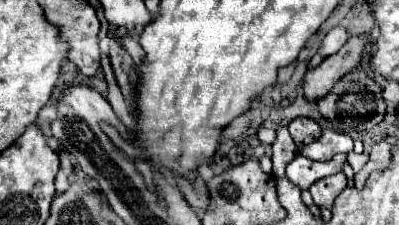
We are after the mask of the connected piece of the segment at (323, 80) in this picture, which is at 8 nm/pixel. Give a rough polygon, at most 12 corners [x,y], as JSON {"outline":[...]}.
{"outline":[[364,38],[338,54],[302,78],[304,98],[318,102],[362,58]]}

